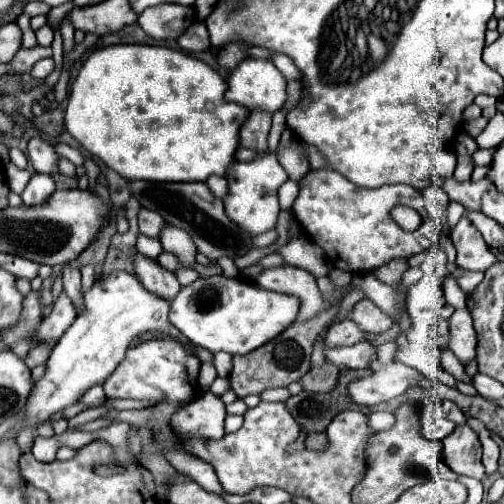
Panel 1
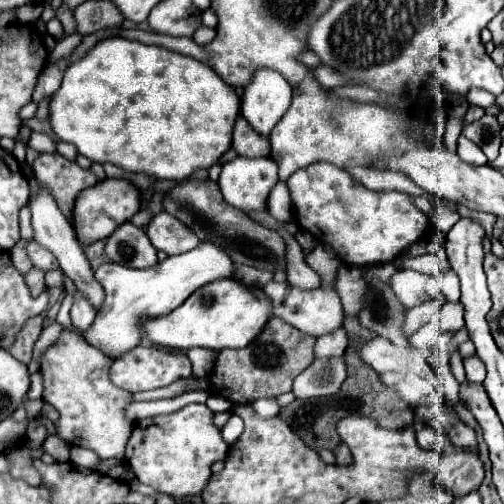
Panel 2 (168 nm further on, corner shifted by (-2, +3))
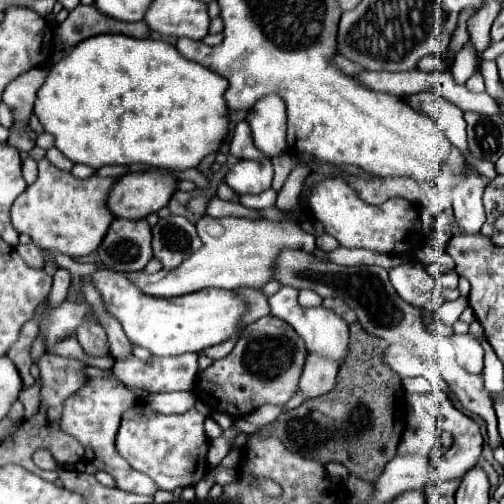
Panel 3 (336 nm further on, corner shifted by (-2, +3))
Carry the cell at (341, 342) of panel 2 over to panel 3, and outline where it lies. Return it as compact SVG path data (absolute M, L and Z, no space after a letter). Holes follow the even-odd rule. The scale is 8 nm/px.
M310 354L306 358L306 366L304 366L298 390L306 400L324 396L336 386L336 374L338 374L336 362Z

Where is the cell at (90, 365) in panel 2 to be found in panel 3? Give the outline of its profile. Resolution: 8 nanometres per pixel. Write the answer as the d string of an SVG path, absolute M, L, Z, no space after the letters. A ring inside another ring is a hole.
M92 378L92 386L80 388L76 394L72 394L64 402L64 412L62 412L62 430L74 436L76 440L82 442L86 448L86 462L90 462L96 470L102 470L110 474L116 480L116 488L132 494L146 494L154 496L158 486L152 482L152 478L144 476L142 472L136 472L118 452L114 446L114 436L120 426L122 412L132 406L136 400L136 394L132 394L126 386L122 386L116 378Z

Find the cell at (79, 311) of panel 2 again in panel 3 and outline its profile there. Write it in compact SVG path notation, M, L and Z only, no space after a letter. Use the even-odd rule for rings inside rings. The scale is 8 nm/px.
M86 322L78 328L76 332L76 338L82 346L82 350L90 356L106 356L110 354L110 346L108 346L108 338L106 338L106 332L100 324L94 324L94 322Z

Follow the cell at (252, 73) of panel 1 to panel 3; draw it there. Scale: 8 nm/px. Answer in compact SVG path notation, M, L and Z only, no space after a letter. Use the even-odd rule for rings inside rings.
M270 94L268 98L262 98L254 104L254 108L248 112L246 120L250 122L254 146L266 156L276 158L288 152L286 144L286 106L276 96Z

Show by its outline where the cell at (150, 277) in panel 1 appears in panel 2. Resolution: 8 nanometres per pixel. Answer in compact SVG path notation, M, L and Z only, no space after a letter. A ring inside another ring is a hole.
M130 222L122 224L108 238L106 254L112 262L130 268L152 268L158 264L156 248L150 244L146 232L132 226Z

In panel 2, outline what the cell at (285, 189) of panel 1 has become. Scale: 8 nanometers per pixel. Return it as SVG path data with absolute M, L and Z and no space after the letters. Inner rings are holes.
M276 184L272 188L268 196L268 214L274 216L278 222L288 222L294 218L294 208L286 184Z

